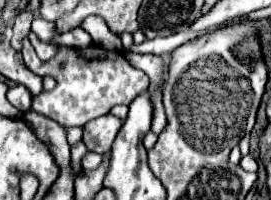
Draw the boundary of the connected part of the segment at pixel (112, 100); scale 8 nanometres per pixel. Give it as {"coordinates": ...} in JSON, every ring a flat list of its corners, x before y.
{"coordinates":[[25,37,21,53,27,69,37,75,51,75,57,81,55,89,42,91,33,98,32,109,57,121,63,127,81,127,95,117,107,115,113,105,129,105,137,95,145,93,145,89,149,87,149,77,129,65,121,51,109,51,95,43,85,49,59,45,57,53,49,61,41,61,33,45]]}

